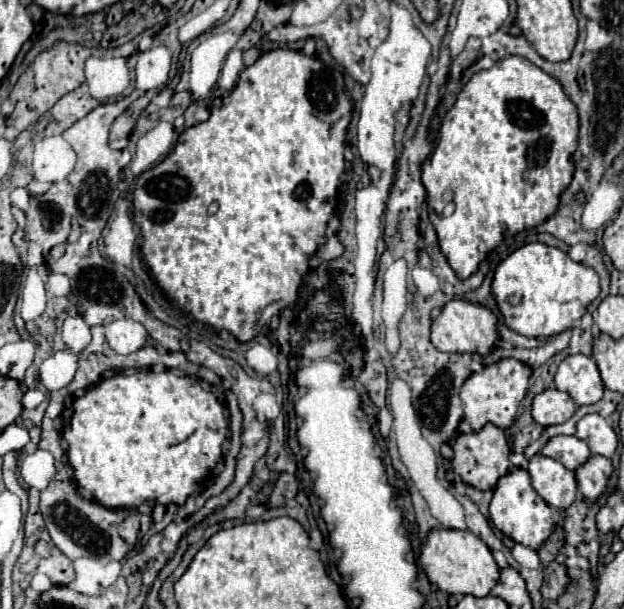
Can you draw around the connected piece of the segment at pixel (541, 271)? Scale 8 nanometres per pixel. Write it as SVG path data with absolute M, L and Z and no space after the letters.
M532 242L498 262L492 294L510 330L528 338L550 338L572 328L584 316L588 304L600 294L600 280L592 268L572 262L560 248Z

